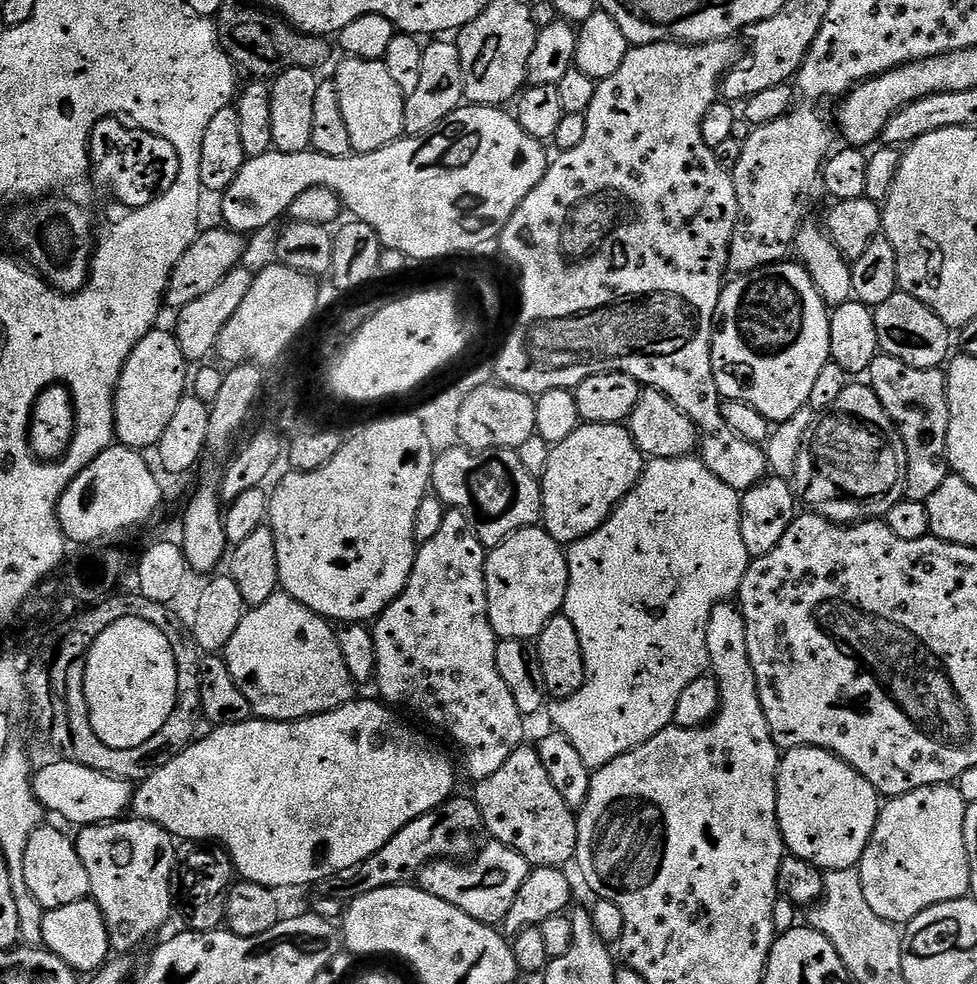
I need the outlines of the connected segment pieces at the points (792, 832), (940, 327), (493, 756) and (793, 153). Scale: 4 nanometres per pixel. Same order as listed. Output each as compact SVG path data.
M789 748L780 757L780 769L776 771L776 813L778 826L784 839L784 847L791 855L805 860L824 872L856 868L870 842L880 817L882 797L880 793L832 752L821 748Z
M899 290L886 298L886 302L875 305L874 326L878 330L880 352L906 362L906 366L940 368L949 359L952 344L954 348L953 333L942 322L942 318L938 318L930 306L918 302L918 298Z
M459 510L445 511L442 518L442 527L438 529L438 534L430 538L430 542L419 545L416 561L412 567L410 578L398 594L398 598L381 616L377 616L372 628L374 638L374 650L378 650L378 666L376 667L376 679L374 688L377 688L379 699L389 706L401 704L404 708L409 708L412 712L417 712L424 720L429 720L436 728L441 728L444 732L449 732L456 739L458 747L464 751L464 768L468 771L468 776L472 782L479 782L490 778L494 770L502 767L502 762L514 754L514 750L525 743L524 724L525 717L521 716L518 706L514 706L514 694L510 694L506 682L502 682L502 674L498 674L496 669L496 646L498 637L496 631L490 626L488 617L488 603L486 602L486 582L484 581L484 562L486 559L486 549L482 541L476 536L476 529L472 527L467 515Z
M803 102L797 103L793 107L791 112L788 112L785 116L782 116L770 122L769 124L762 125L760 127L753 127L750 134L744 140L744 145L740 148L740 157L736 160L736 168L731 169L732 181L734 182L734 190L738 194L738 222L736 228L732 231L732 241L728 243L728 272L732 274L743 274L745 272L753 272L759 268L765 268L771 264L781 263L785 259L784 256L790 249L795 245L796 234L800 231L801 224L805 223L806 216L804 216L804 207L808 204L808 195L812 192L812 183L817 183L818 177L821 175L824 162L830 155L830 149L833 147L832 144L832 132L834 136L834 128L829 120L823 116L816 108L811 108L808 104Z

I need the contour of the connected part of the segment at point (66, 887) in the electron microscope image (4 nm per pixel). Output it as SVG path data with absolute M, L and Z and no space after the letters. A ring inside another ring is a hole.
M41 826L30 834L24 863L26 886L30 886L30 894L34 894L34 898L38 898L46 910L70 906L70 902L86 900L90 896L90 874L86 874L86 866L82 866L82 858L78 858L73 837L48 827Z

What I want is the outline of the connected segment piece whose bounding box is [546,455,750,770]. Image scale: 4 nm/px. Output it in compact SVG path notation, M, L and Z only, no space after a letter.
M695 455L682 458L662 458L661 460L649 459L644 465L644 472L640 480L622 498L622 502L606 518L606 522L594 534L576 540L567 545L568 558L568 589L564 599L562 615L574 622L574 630L578 630L578 642L582 642L582 658L586 666L586 678L582 682L582 690L578 690L565 700L553 699L547 705L546 713L552 719L551 727L555 731L566 734L574 750L582 757L582 762L590 770L595 770L614 762L622 754L650 742L654 734L669 727L676 719L678 698L682 698L682 690L690 686L699 676L709 671L708 651L706 650L706 626L710 622L710 614L714 606L731 601L742 586L742 578L748 573L750 557L746 550L746 542L742 542L742 526L740 525L740 497L741 493L734 491L722 478L710 474L704 461Z

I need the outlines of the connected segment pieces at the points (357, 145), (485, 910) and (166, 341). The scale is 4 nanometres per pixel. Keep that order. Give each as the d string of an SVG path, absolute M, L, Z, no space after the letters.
M383 60L343 61L345 64L334 75L338 90L338 102L342 102L342 115L346 118L346 130L350 130L353 153L373 152L382 146L392 144L405 135L404 101L402 90L394 83L390 70Z
M488 842L467 862L433 860L420 871L418 886L426 894L434 894L434 898L442 898L442 902L450 902L450 906L470 914L470 918L474 918L479 924L496 926L506 918L518 890L522 890L522 882L526 882L529 871L529 862L526 858L522 858L522 854L507 848L505 844Z
M160 331L146 334L146 338L134 346L118 378L114 398L116 440L126 448L155 449L190 384L190 361L182 354L182 346L178 346L171 331Z

